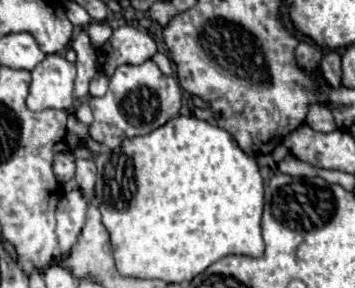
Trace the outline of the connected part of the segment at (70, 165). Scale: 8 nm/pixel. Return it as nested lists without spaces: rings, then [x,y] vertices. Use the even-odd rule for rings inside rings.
[[[57,153],[55,163],[53,163],[53,171],[55,171],[55,177],[61,185],[71,181],[75,177],[75,157],[73,157],[73,153]]]

